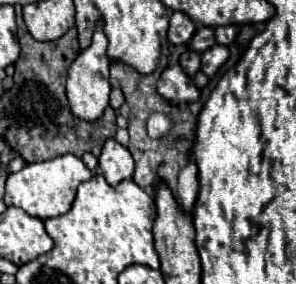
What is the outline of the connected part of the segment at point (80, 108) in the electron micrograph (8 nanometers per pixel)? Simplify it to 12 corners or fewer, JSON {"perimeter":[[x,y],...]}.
{"perimeter":[[97,21],[91,45],[67,75],[75,117],[95,121],[111,91],[107,37]]}

